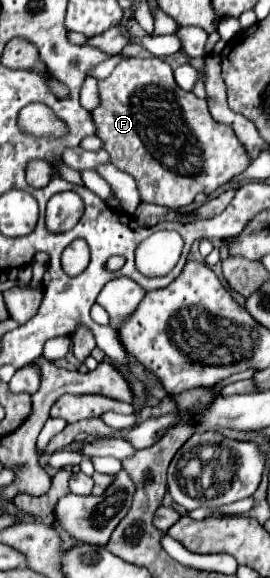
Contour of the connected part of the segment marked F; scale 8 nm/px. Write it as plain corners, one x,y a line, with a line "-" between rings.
124,56
108,78
98,80
98,92
100,104
92,110
96,136
102,140
102,148
110,154
112,164
136,180
140,202
144,204
160,204
174,210
190,206
198,192
212,194
218,186
250,166
248,154
234,130
210,116
206,100
182,90
174,82
172,68
160,58
144,60

